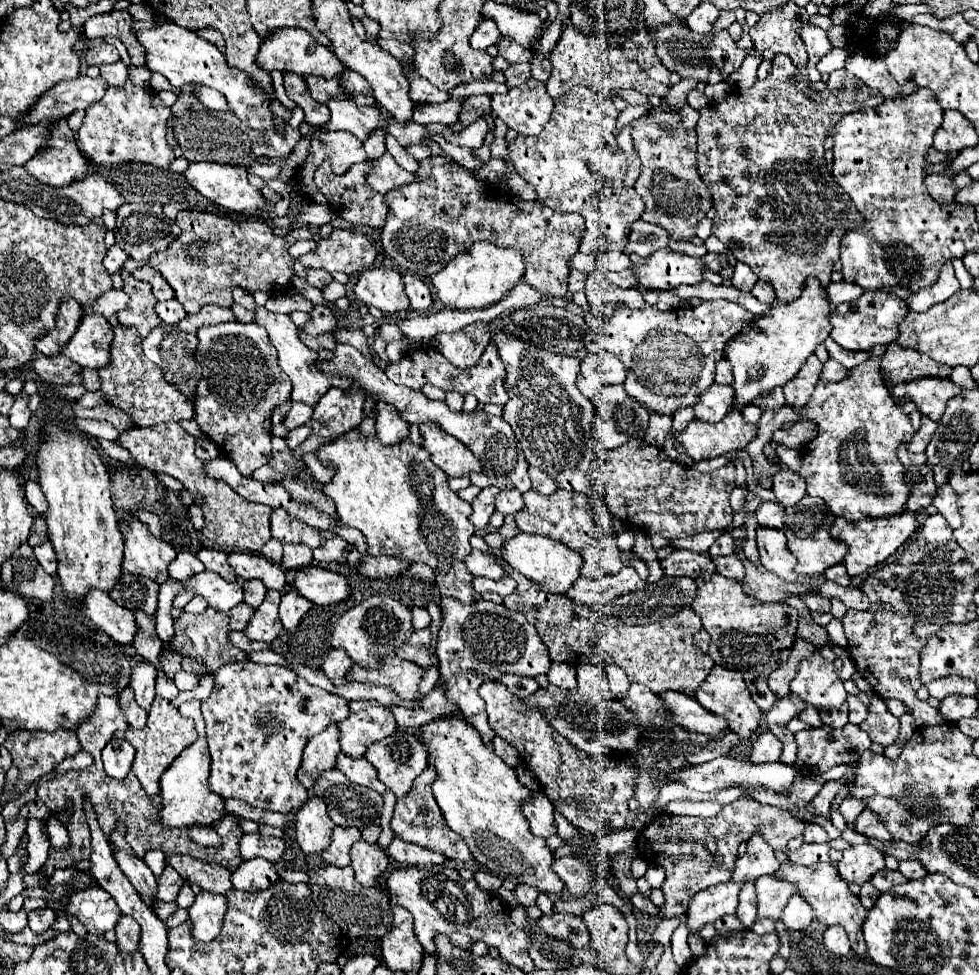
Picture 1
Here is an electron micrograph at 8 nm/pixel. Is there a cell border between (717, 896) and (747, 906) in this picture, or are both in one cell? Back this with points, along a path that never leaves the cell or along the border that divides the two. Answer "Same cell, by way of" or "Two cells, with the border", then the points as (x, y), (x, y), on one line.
Two cells, with the border (736, 914), (739, 905), (740, 891), (748, 881)

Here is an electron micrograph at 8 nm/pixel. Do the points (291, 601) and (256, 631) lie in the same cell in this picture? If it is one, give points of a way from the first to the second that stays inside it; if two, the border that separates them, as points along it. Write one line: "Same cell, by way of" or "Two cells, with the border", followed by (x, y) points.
Two cells, with the border (282, 593), (282, 598), (279, 604), (279, 616), (280, 621), (283, 625), (283, 629)

